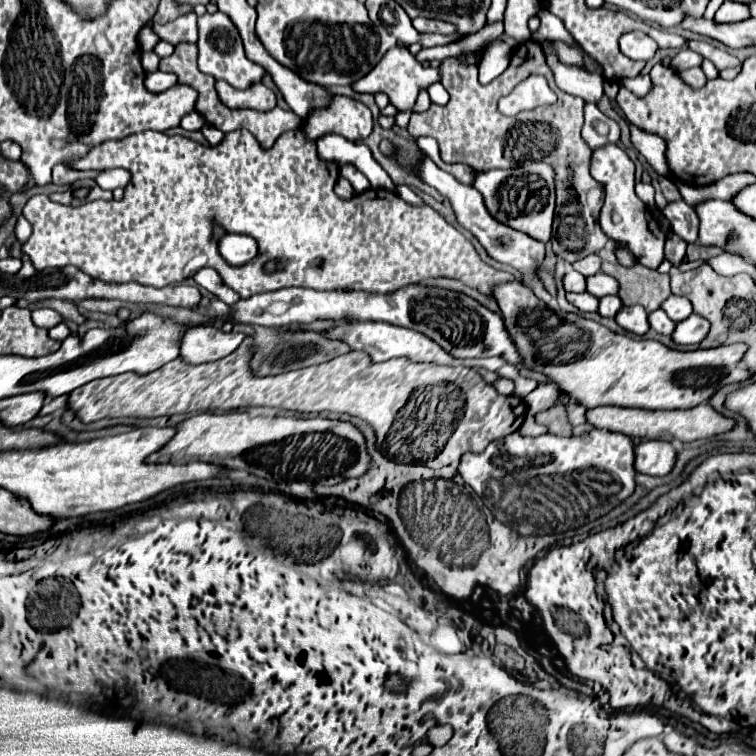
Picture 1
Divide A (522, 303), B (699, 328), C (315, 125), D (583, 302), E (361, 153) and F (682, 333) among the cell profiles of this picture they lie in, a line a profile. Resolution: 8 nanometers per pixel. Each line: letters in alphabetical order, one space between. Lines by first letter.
A
B F
C
D
E

